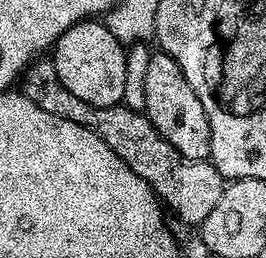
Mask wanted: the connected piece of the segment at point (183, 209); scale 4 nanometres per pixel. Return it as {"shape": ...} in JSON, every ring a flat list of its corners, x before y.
{"shape":[[51,59,33,61,19,78,18,89,26,99,30,99,30,103,42,107,42,111,50,111,50,115,58,115,58,119,70,119,70,123,78,123,94,131,94,135,101,137,106,147,110,147,110,151,114,151,114,155,118,155,118,159,122,159,122,163,126,163,134,175,146,179,173,218,176,216,188,225,199,227,221,199,226,179,215,169,211,160,186,159,174,151,174,147,170,147,162,135,158,135,144,113,134,111,123,103,110,107,82,103,78,95,70,95,70,91,62,87]]}

